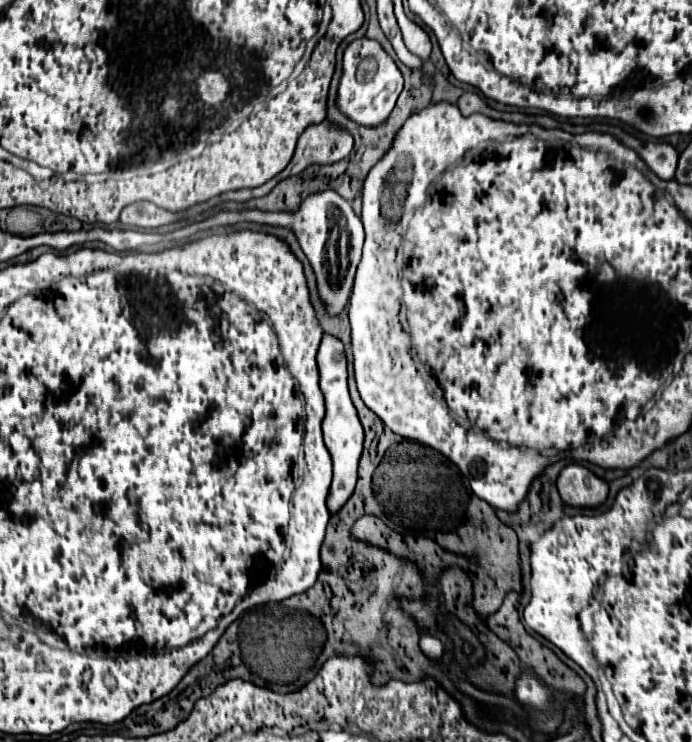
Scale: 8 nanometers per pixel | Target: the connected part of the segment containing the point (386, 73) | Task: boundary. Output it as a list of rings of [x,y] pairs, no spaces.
[[[362,37],[352,41],[344,51],[344,73],[340,79],[336,103],[340,111],[344,111],[352,121],[374,127],[392,113],[396,99],[402,91],[402,85],[404,85],[404,79],[394,59],[382,49],[378,41]]]

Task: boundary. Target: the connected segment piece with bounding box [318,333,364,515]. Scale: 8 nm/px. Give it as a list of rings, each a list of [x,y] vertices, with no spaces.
[[[328,333],[322,337],[320,349],[318,349],[318,369],[320,369],[320,389],[326,397],[326,417],[322,421],[322,433],[324,433],[324,443],[334,463],[334,477],[332,477],[332,485],[328,493],[328,511],[334,515],[344,507],[344,503],[350,499],[354,491],[354,485],[358,479],[356,475],[358,461],[360,461],[362,443],[364,443],[364,429],[348,393],[348,365],[346,365],[346,355],[344,355],[344,343],[338,337],[328,335]]]

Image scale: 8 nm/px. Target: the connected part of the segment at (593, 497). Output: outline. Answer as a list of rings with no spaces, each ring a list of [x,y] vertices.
[[[576,463],[560,473],[558,491],[562,501],[570,507],[598,507],[608,497],[608,485],[590,469]]]

